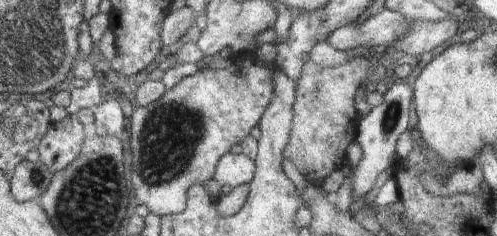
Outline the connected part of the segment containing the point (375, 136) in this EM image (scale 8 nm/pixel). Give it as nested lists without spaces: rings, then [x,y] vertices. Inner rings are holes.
[[[396,79],[394,82],[387,83],[387,87],[387,92],[382,95],[384,97],[382,104],[373,108],[368,116],[359,120],[355,141],[362,147],[364,155],[357,166],[353,166],[353,175],[350,178],[353,184],[353,201],[361,195],[365,195],[364,198],[369,198],[369,191],[372,189],[376,177],[382,171],[392,173],[394,166],[390,162],[390,156],[396,154],[396,141],[410,124],[410,107],[414,106],[412,86],[406,84],[404,80]]]

